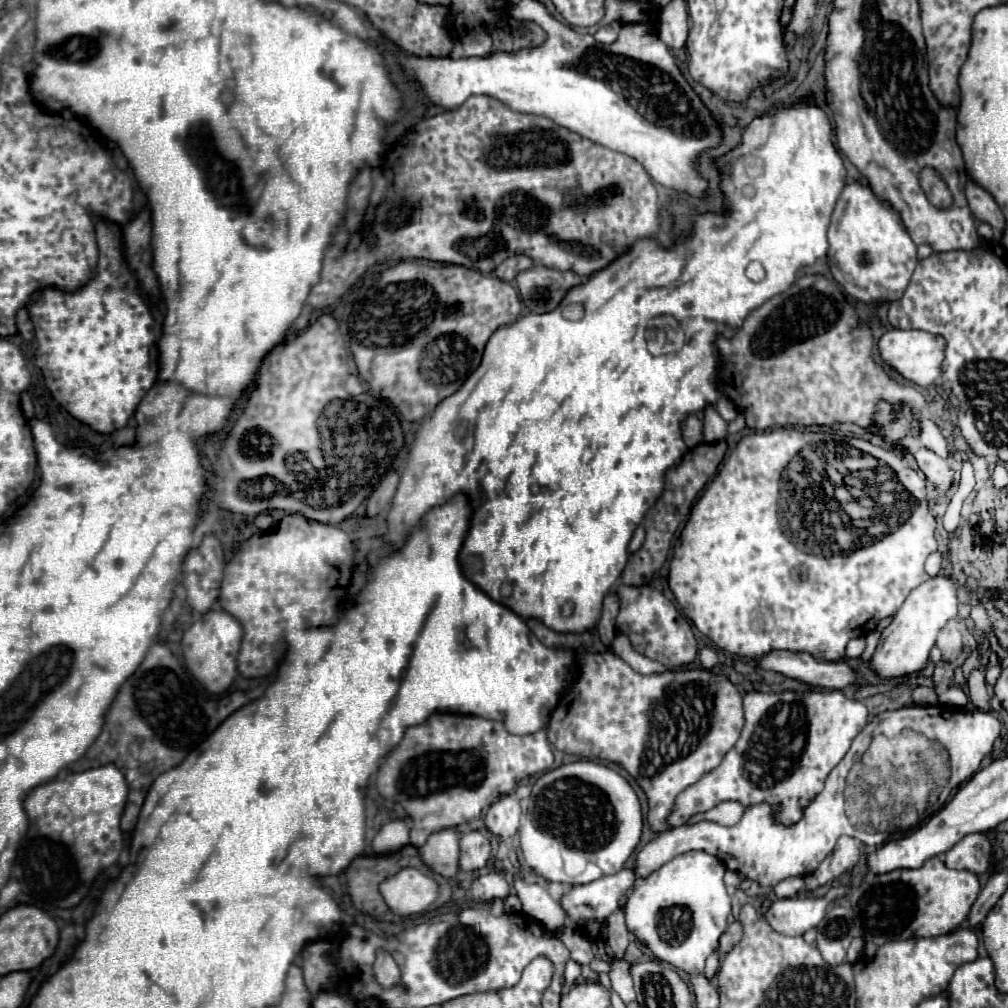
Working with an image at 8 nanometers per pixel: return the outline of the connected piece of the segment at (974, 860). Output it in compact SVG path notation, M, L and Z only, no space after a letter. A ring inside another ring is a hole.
M968 834L946 852L944 864L948 864L948 868L968 870L974 874L986 872L990 866L990 852L992 846L984 834Z

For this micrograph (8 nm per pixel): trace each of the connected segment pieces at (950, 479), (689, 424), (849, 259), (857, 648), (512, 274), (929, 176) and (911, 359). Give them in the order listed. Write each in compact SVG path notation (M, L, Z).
M926 448L918 450L918 452L914 454L914 458L916 458L920 470L926 474L926 478L928 478L932 484L936 484L938 488L948 490L948 488L954 484L956 478L954 478L954 470L950 468L948 460L940 458L938 454L934 454L932 450L926 450Z
M686 416L682 422L682 438L686 442L686 446L694 448L696 444L702 442L702 420L698 416Z
M862 182L844 186L828 228L828 244L826 258L832 276L850 296L862 302L898 300L918 264L916 244L908 236L900 214Z
M860 636L860 638L850 640L850 642L848 642L848 646L846 646L846 656L848 656L848 658L858 658L858 656L862 654L864 646L866 646L866 642L864 642L864 638L862 638L862 636Z
M512 256L508 260L504 260L496 270L494 274L504 280L504 282L514 282L516 276L528 268L534 268L534 262L528 258L528 256Z
M924 168L920 174L920 184L928 196L928 200L938 206L938 208L946 208L952 204L952 194L946 188L944 180L932 170L932 168Z
M890 330L886 332L880 342L880 356L886 364L890 364L894 370L898 370L904 378L918 386L932 386L940 378L940 364L944 360L944 336L936 336L932 332L924 330Z

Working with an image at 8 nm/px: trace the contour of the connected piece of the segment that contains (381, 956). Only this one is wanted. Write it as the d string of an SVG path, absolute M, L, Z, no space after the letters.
M380 950L378 956L376 956L374 974L376 974L376 982L382 988L392 988L392 986L396 986L400 982L400 970L398 970L394 958L384 950Z

